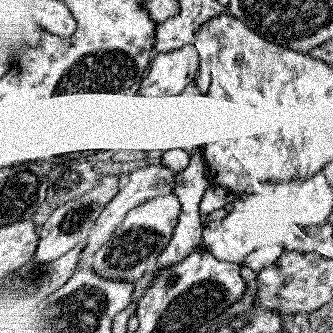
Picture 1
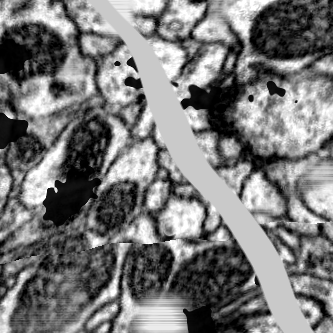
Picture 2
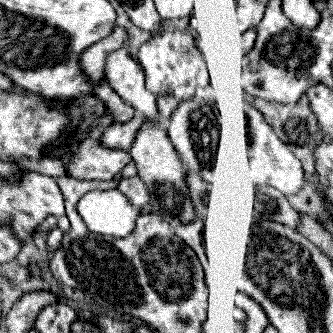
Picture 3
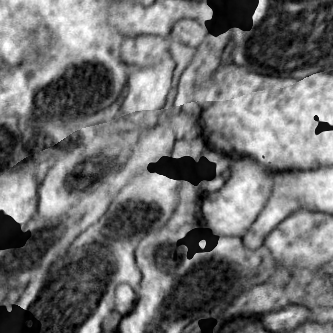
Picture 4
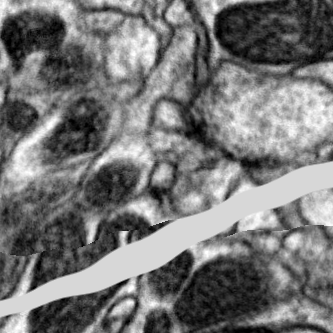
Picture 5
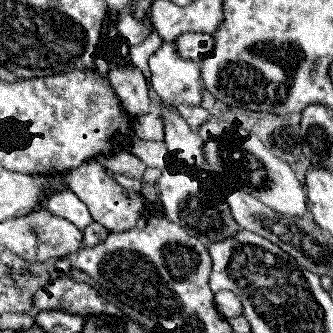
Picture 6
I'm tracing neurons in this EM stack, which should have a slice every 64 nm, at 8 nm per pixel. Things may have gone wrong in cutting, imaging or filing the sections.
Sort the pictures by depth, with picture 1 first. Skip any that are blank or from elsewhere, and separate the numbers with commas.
1, 4, 6, 5, 2, 3

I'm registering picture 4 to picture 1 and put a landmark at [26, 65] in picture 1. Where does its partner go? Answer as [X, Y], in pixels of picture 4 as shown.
[3, 83]

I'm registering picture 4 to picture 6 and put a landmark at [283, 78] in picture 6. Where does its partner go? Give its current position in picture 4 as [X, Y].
[38, 82]

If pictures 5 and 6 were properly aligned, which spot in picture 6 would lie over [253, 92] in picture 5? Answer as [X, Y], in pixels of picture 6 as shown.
[56, 99]

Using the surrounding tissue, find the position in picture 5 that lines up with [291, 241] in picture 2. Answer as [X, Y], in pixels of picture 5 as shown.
[297, 265]

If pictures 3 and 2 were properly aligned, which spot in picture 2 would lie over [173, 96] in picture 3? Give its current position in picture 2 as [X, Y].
[131, 101]

